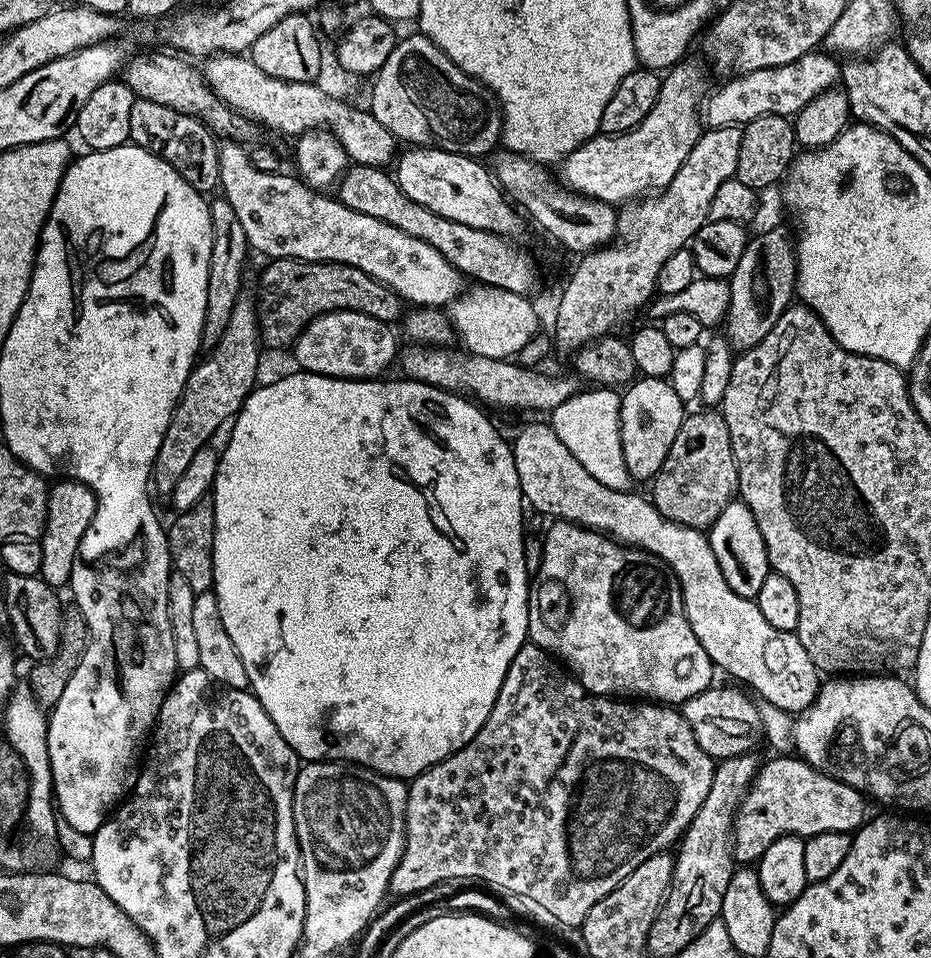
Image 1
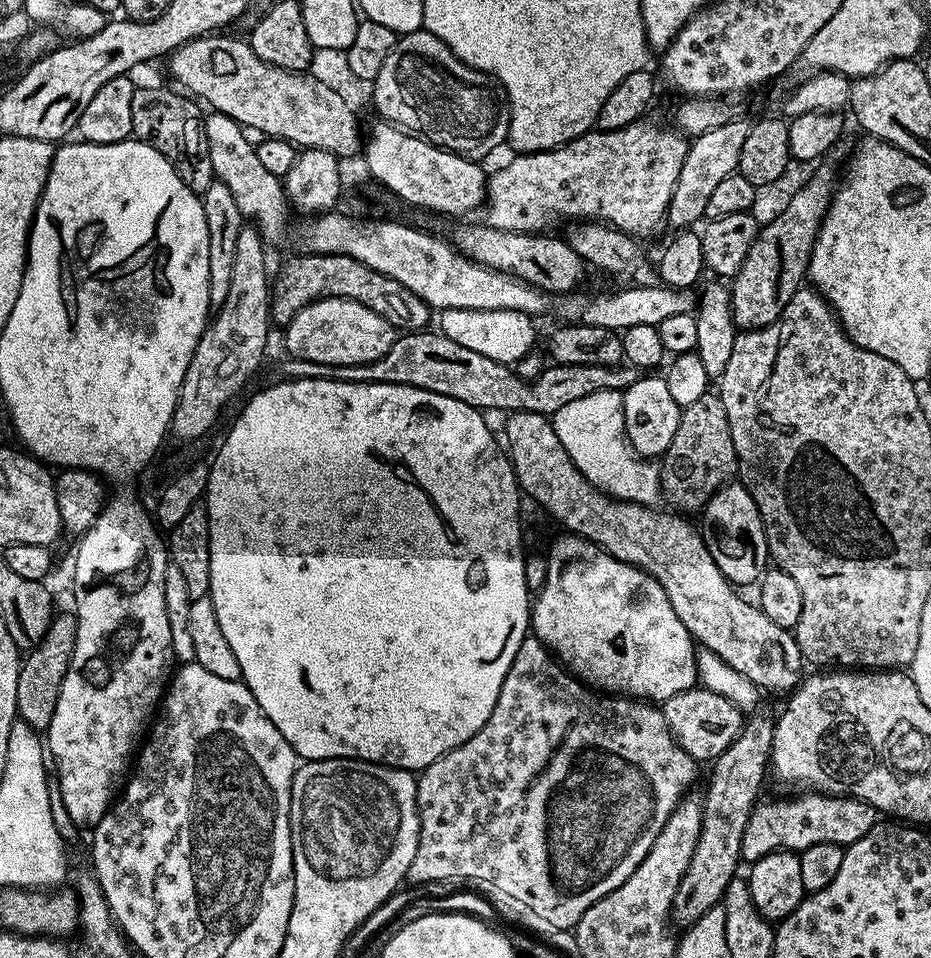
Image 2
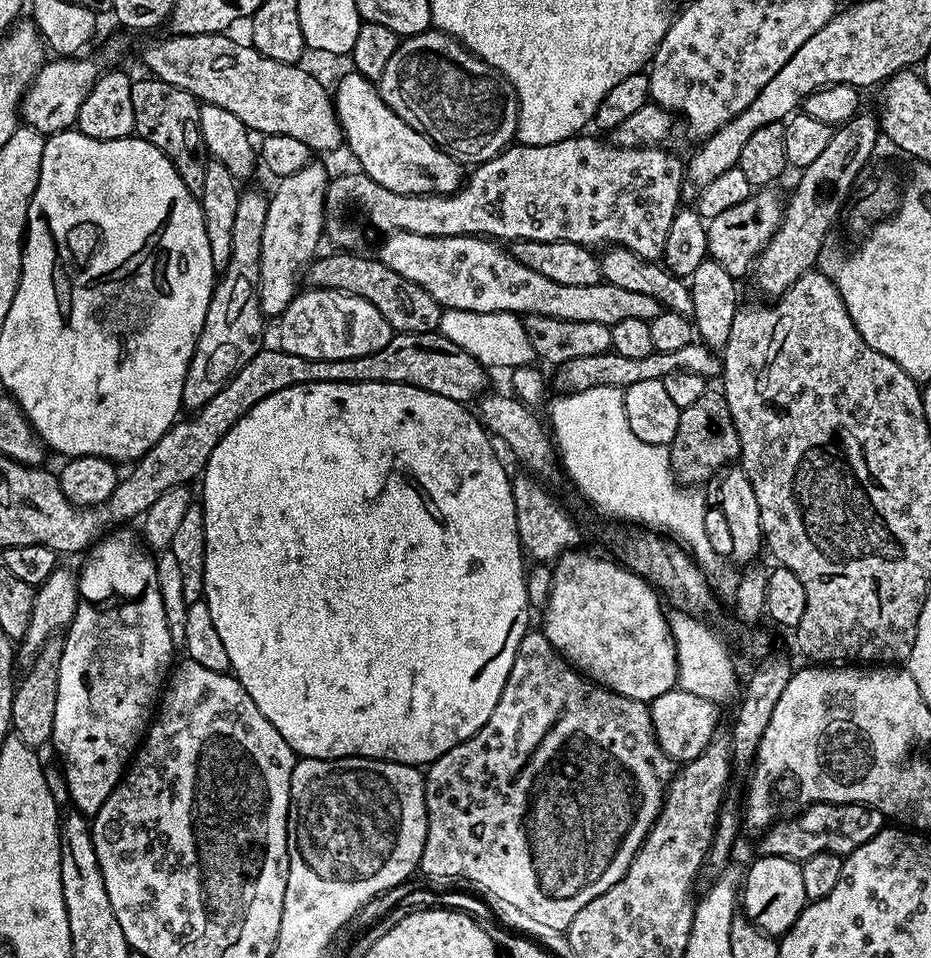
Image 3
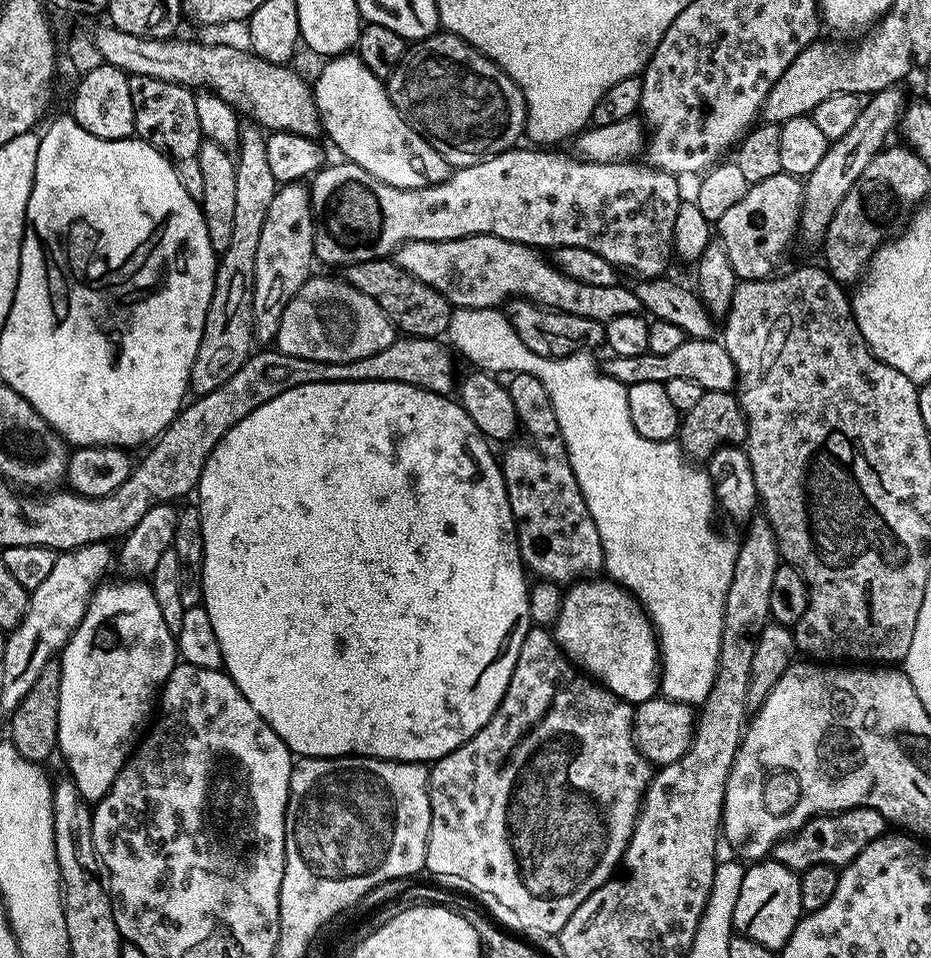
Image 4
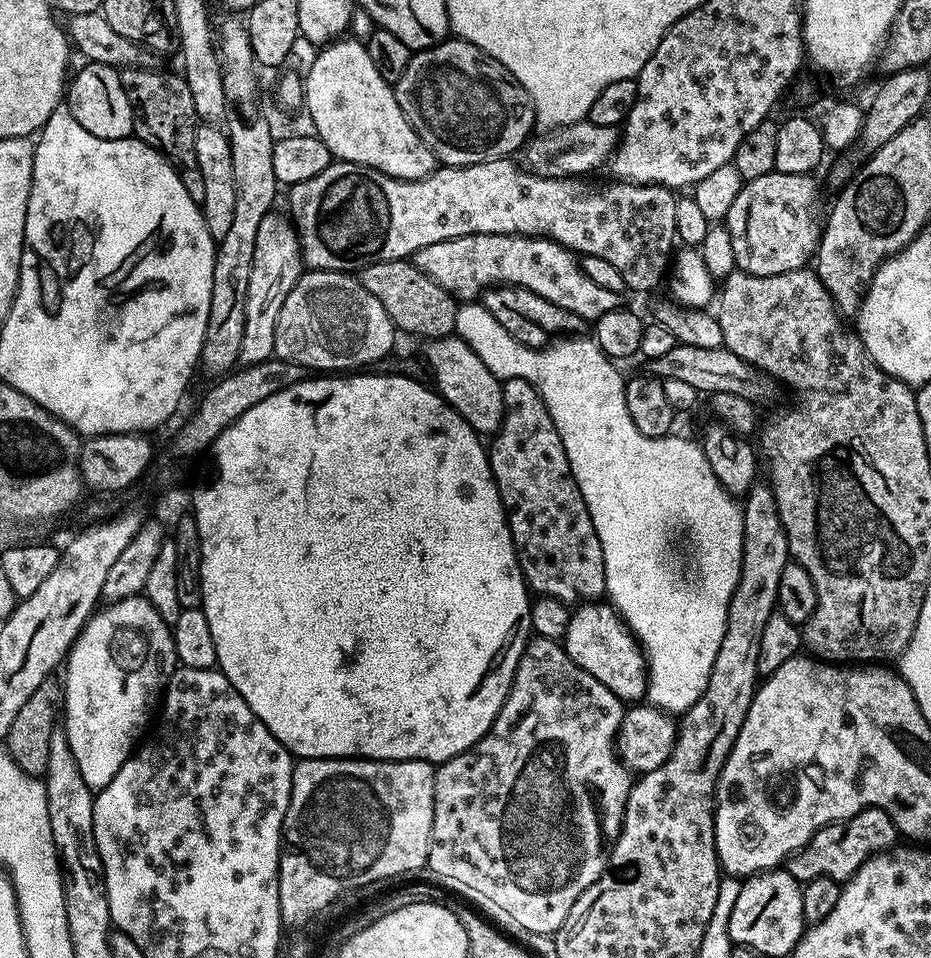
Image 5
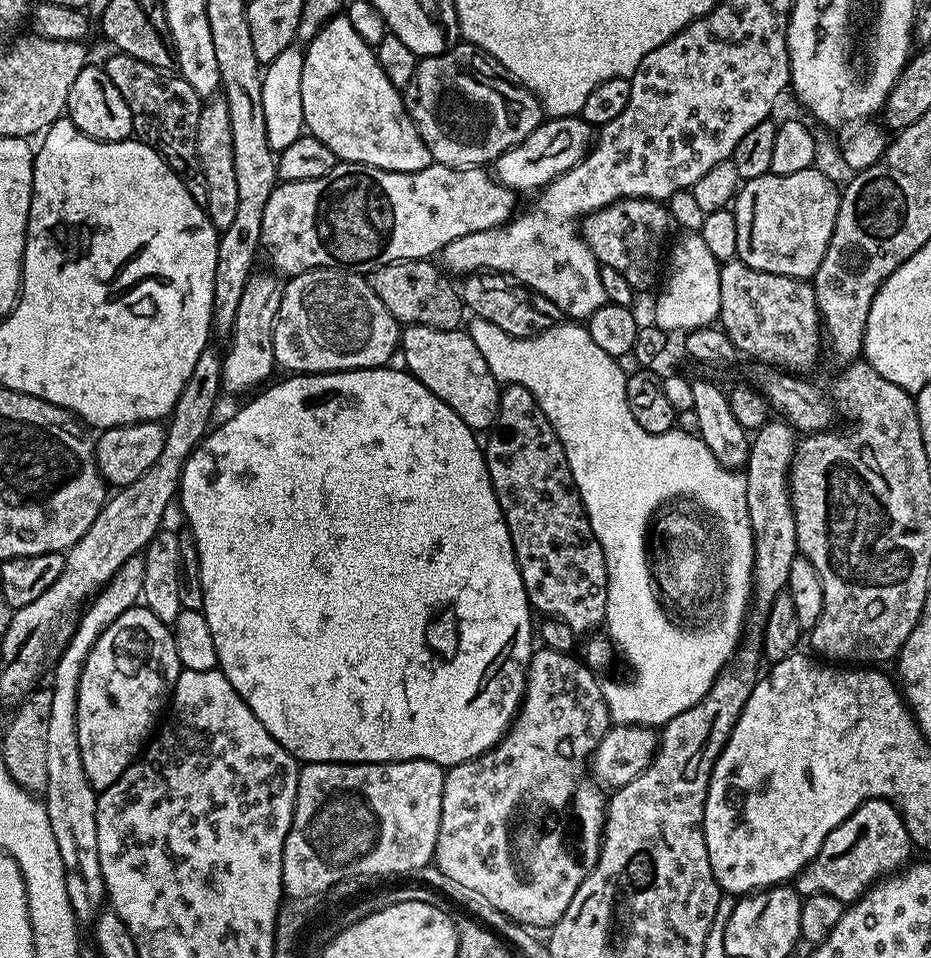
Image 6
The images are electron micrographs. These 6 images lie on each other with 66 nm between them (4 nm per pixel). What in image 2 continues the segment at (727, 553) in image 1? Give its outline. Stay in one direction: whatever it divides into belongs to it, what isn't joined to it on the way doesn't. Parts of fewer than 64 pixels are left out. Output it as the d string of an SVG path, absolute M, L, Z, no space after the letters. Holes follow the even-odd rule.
M740 482L724 484L721 488L717 488L716 493L708 499L702 512L703 516L705 522L716 531L707 533L706 539L718 570L722 570L724 577L733 586L755 585L769 567L770 557L764 523L750 490Z

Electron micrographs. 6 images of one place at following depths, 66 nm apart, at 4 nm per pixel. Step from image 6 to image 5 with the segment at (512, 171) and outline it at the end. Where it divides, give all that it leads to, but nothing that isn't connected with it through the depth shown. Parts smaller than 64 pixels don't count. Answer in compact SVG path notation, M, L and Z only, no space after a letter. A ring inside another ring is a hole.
M580 120L570 126L558 127L535 135L526 145L522 154L525 167L539 176L574 178L584 176L604 165L611 159L619 143L617 127L598 126L588 120Z

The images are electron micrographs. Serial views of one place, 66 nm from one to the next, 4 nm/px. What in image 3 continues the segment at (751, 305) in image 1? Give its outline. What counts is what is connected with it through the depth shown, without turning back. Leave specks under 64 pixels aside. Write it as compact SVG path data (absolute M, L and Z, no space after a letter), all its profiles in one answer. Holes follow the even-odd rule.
M856 116L853 120L846 121L841 128L837 127L830 143L822 150L822 155L799 173L800 181L797 182L792 197L783 205L778 230L761 250L754 265L756 288L762 295L779 298L783 292L790 290L794 282L798 282L798 278L802 278L802 274L817 267L825 251L828 231L835 226L839 216L841 219L853 195L852 187L876 148L876 136L878 137L877 117Z

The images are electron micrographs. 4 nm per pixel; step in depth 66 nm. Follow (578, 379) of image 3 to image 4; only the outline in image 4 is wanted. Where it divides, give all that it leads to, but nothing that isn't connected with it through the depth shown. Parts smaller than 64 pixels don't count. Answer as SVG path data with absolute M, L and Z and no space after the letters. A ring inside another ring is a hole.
M686 338L682 346L667 354L647 351L634 354L634 358L609 355L607 359L608 361L603 361L602 371L625 386L638 382L658 382L664 385L670 382L670 378L686 378L690 382L698 382L698 386L702 386L705 392L732 392L738 384L734 358L730 358L724 343L716 338L710 340Z

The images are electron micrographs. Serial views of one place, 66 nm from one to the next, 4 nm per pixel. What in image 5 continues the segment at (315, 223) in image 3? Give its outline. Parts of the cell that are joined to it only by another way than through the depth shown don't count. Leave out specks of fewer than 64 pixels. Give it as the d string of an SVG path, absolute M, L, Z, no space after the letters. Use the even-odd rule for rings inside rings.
M269 214L262 218L262 226L258 226L258 238L254 238L254 262L250 266L250 286L246 286L246 322L242 326L239 359L239 363L244 366L261 364L275 357L274 330L278 313L282 310L282 302L286 302L286 294L294 290L302 275L297 225L276 215Z

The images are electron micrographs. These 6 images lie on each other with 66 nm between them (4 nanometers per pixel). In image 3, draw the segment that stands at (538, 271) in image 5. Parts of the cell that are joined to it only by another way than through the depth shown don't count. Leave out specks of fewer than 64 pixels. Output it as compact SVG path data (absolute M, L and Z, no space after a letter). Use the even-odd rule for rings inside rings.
M394 232L385 235L383 240L384 245L378 251L378 259L390 266L390 270L402 274L402 278L410 278L410 282L422 286L422 290L426 290L430 298L440 303L441 309L514 312L524 316L549 316L570 322L602 322L609 326L626 322L630 318L649 321L662 310L660 303L654 298L646 298L646 294L623 292L607 282L594 286L562 286L562 282L550 282L550 278L545 278L536 270L530 270L530 266L518 262L518 258L507 247L482 236L427 236Z

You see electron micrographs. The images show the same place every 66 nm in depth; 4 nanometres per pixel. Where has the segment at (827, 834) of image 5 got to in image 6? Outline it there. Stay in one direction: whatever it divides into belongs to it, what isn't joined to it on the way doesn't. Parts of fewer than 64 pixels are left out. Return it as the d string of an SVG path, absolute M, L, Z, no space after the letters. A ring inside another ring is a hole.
M868 800L861 808L856 808L854 814L850 814L850 818L846 818L837 828L830 830L826 842L822 842L815 858L796 875L794 887L801 897L821 892L830 894L847 906L864 895L885 874L891 874L905 867L909 863L908 855L911 852L914 852L914 845L908 836L899 808L890 800Z

